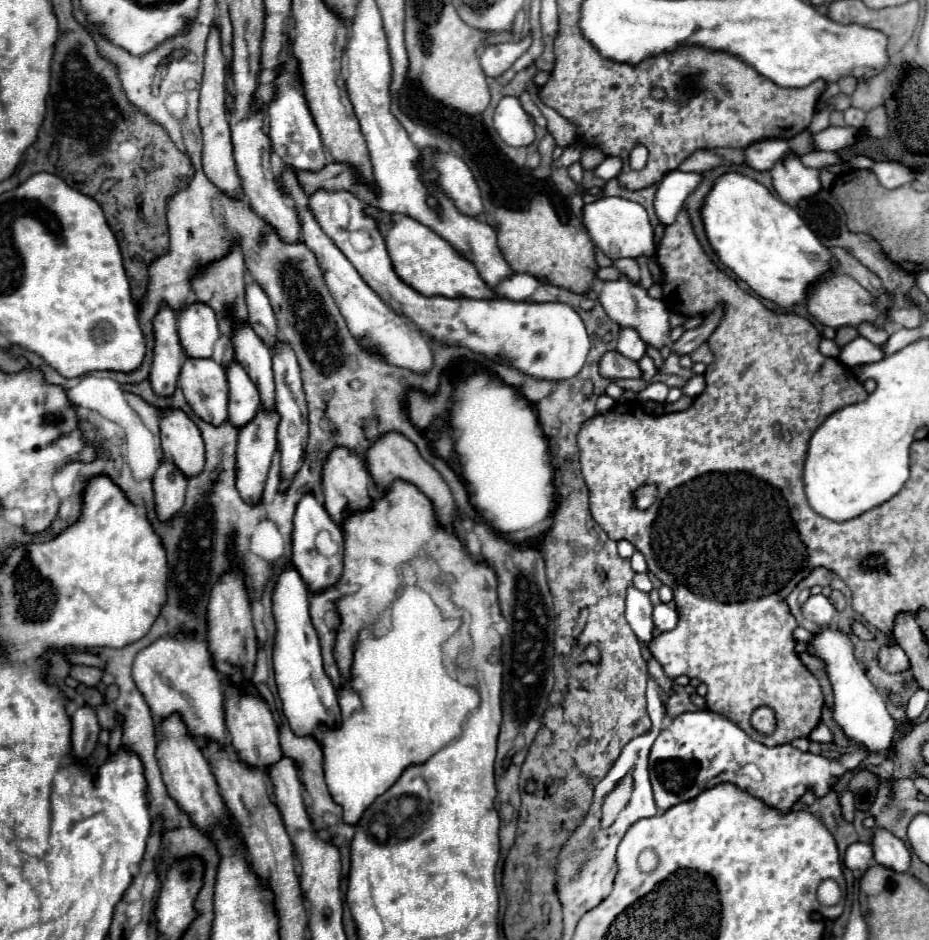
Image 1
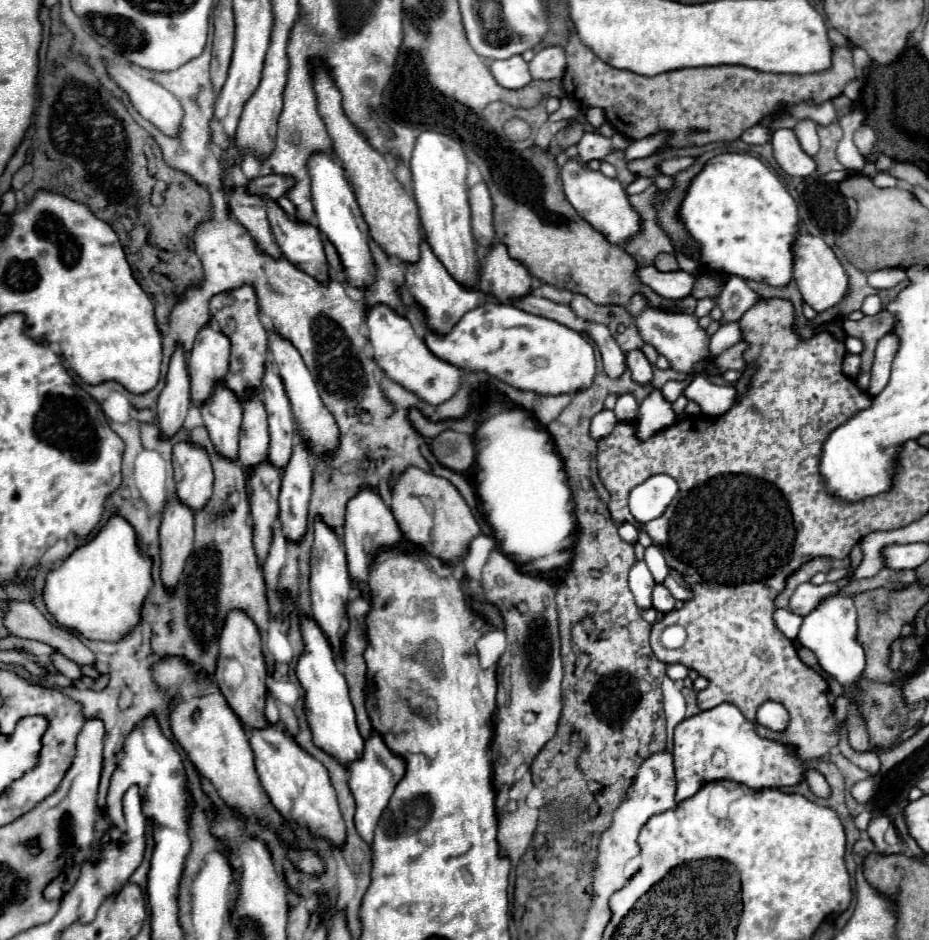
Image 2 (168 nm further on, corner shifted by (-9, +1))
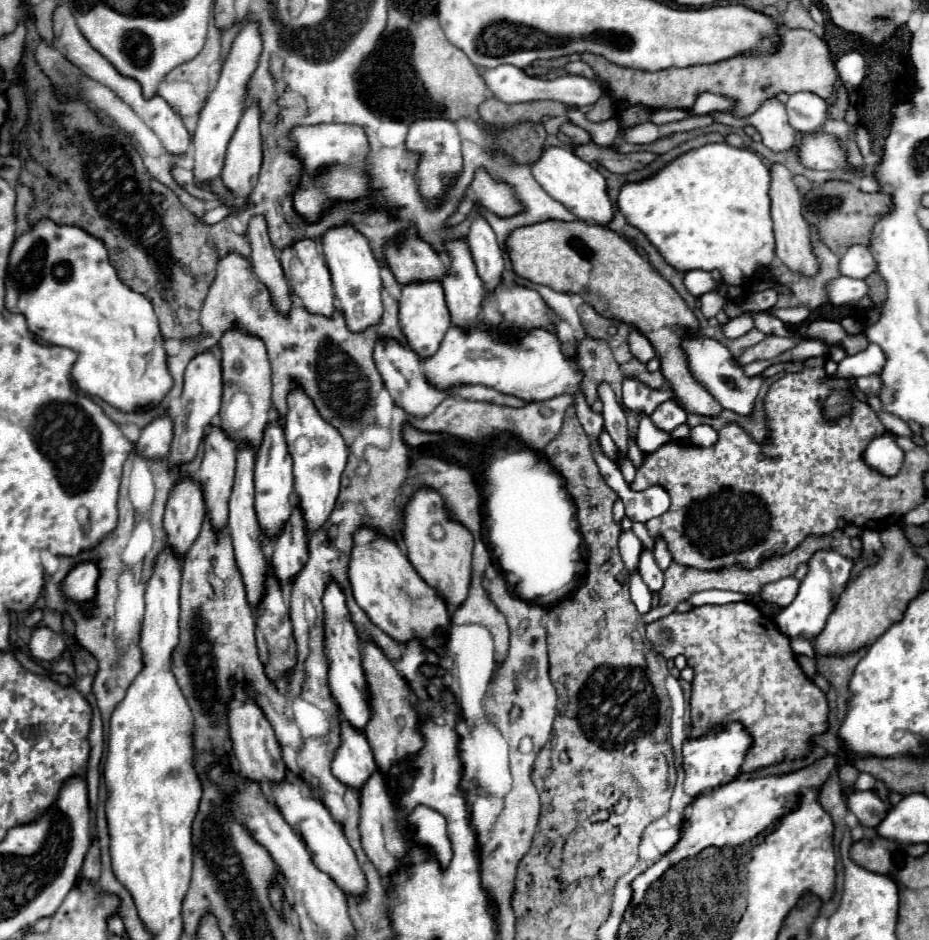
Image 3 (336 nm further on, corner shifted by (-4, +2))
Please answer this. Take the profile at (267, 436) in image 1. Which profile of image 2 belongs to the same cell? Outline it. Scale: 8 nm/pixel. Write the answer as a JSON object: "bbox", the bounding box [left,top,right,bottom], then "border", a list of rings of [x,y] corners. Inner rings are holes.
{"bbox":[248,461,282,569],"border":[[[268,461],[258,465],[248,479],[254,547],[256,547],[256,557],[260,559],[260,569],[266,567],[266,559],[272,545],[274,521],[278,519],[280,483],[282,483],[282,473]]]}

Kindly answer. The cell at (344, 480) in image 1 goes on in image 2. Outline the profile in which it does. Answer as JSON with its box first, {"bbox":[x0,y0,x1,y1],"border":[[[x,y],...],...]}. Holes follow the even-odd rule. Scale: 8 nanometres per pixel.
{"bbox":[342,491,402,601],"border":[[[360,491],[356,497],[352,497],[352,501],[348,501],[346,525],[342,529],[342,539],[344,539],[344,553],[348,555],[350,579],[358,585],[364,599],[370,601],[368,571],[370,571],[372,559],[376,557],[376,551],[380,551],[380,547],[396,547],[396,543],[400,543],[400,539],[402,539],[402,533],[398,529],[398,523],[394,519],[392,511],[386,507],[386,503],[380,499],[378,493]]]}

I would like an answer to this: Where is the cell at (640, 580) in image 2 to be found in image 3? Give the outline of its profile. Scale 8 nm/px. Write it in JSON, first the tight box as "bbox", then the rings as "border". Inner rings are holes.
{"bbox":[619,532,643,574],"border":[[[621,532],[619,550],[621,550],[621,560],[625,564],[625,570],[629,574],[635,574],[639,570],[639,558],[643,552],[643,546],[637,540],[637,536],[633,532]]]}

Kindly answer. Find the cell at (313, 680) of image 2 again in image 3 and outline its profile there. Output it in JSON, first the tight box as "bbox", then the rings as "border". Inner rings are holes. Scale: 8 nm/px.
{"bbox":[331,716,377,790],"border":[[[339,716],[339,728],[341,742],[333,752],[331,772],[343,784],[359,790],[359,786],[367,782],[367,774],[371,774],[371,770],[375,770],[377,764],[361,730],[351,726],[351,722],[345,720],[343,716]]]}

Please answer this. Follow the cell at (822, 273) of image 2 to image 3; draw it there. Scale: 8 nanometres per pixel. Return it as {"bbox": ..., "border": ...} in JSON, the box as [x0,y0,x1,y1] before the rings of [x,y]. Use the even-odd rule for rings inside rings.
{"bbox":[771,164,819,278],"border":[[[773,164],[771,166],[771,218],[773,218],[773,232],[775,232],[775,252],[777,258],[795,274],[813,278],[819,272],[819,258],[813,252],[811,246],[811,232],[809,224],[805,222],[801,214],[803,200],[799,196],[799,190],[793,184],[793,174],[781,166]]]}

